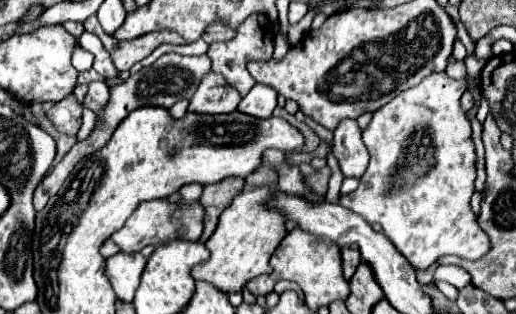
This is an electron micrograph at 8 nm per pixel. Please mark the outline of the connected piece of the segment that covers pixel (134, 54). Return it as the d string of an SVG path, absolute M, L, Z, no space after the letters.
M91 16L91 18L85 20L85 30L93 32L93 34L97 34L101 38L103 46L109 50L109 54L113 58L113 64L117 66L119 72L127 72L135 62L147 58L163 42L185 44L185 40L173 30L157 30L157 32L149 32L145 36L139 36L135 40L121 42L121 40L115 40L113 36L103 32L101 24L97 22L97 16Z

